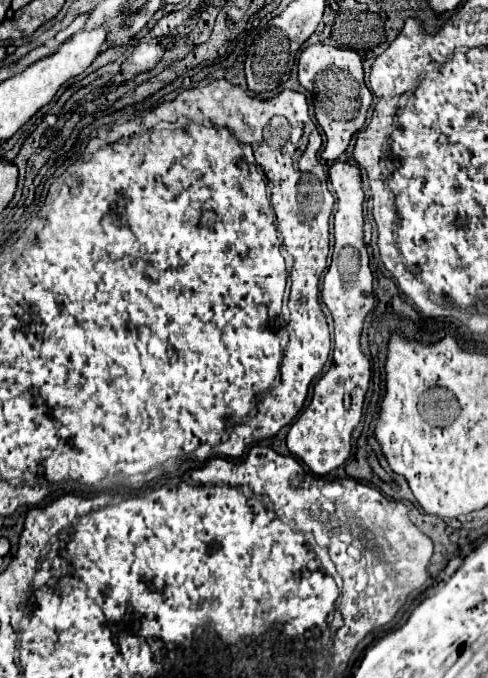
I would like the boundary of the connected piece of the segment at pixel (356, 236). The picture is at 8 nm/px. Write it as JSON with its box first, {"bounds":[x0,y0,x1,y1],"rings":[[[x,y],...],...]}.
{"bounds":[287,162,375,476],"rings":[[[335,162],[333,166],[329,166],[327,174],[337,196],[337,212],[335,212],[333,262],[323,278],[321,300],[329,308],[335,326],[333,362],[329,366],[329,372],[315,384],[311,404],[291,424],[291,430],[287,434],[289,452],[295,458],[303,460],[319,476],[341,466],[351,454],[351,432],[361,420],[363,398],[371,380],[371,364],[359,348],[359,336],[365,316],[375,306],[373,274],[369,268],[369,252],[363,240],[361,172],[357,166],[349,162]]]}

